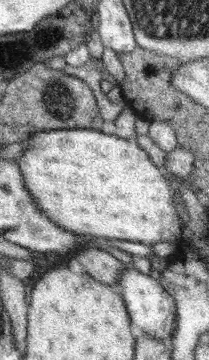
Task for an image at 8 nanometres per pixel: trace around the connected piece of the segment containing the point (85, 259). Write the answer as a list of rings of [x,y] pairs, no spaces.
[[[88,245],[75,254],[65,256],[65,259],[75,258],[81,265],[85,274],[93,277],[97,282],[117,287],[121,275],[128,269],[128,264],[115,259],[115,257],[102,249],[93,249]]]

